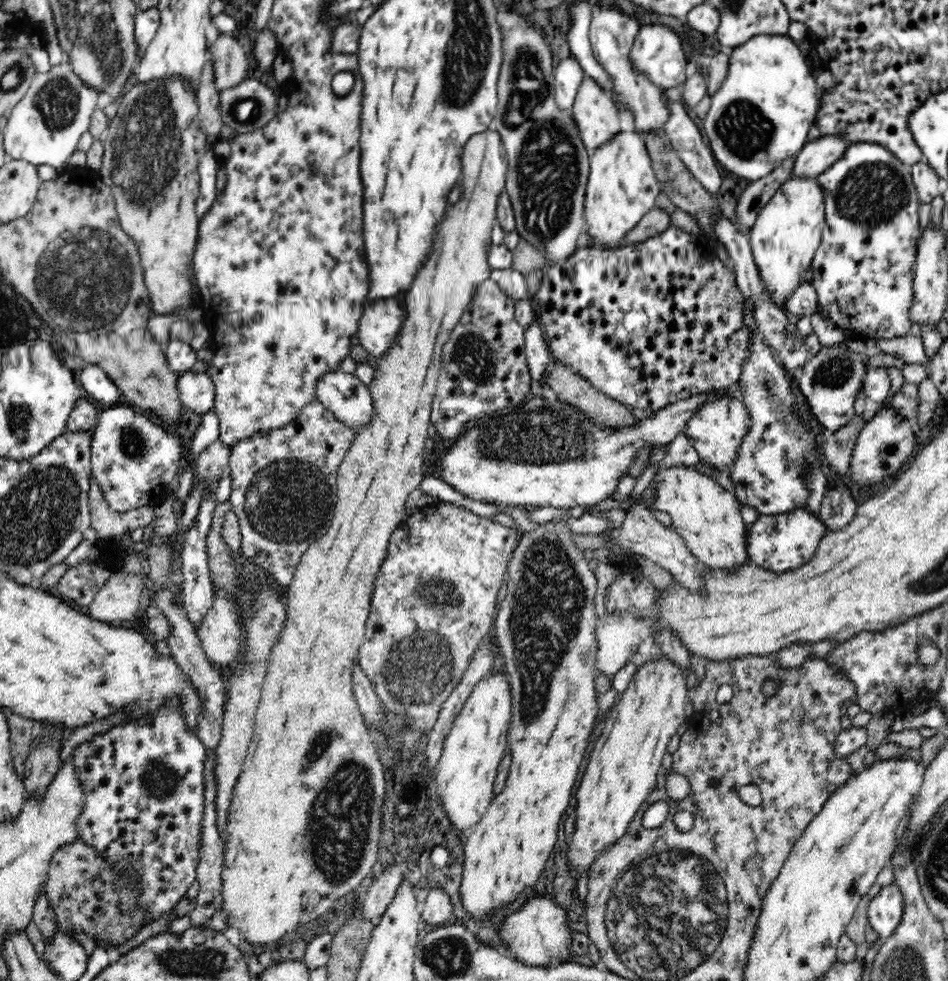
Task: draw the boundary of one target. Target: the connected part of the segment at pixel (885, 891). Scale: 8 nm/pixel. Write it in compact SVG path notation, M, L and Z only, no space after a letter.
M896 882L883 886L867 908L868 920L878 936L883 939L894 934L894 930L902 920L902 914L904 914L904 893Z

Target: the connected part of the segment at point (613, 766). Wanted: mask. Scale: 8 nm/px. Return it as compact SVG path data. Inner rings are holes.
M662 655L658 660L648 660L642 666L637 666L628 686L617 693L617 701L612 705L603 730L595 736L595 745L577 791L577 827L570 846L570 860L576 864L579 874L587 872L601 850L616 842L626 832L632 817L656 786L668 742L685 722L689 689L684 671L674 660Z

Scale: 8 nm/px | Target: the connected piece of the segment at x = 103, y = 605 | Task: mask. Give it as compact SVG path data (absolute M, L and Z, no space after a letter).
M115 572L98 590L88 608L88 617L100 623L117 624L138 618L144 581L125 572Z

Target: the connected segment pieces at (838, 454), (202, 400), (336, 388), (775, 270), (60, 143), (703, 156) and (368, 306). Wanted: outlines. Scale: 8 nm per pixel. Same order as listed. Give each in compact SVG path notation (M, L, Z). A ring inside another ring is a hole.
M856 414L846 426L834 432L824 441L822 449L836 474L849 472L854 447L864 425L863 415Z
M186 371L178 377L177 386L184 408L198 416L214 412L215 385L207 372Z
M328 372L318 381L316 396L338 422L353 430L372 422L374 399L354 373Z
M790 176L773 197L762 207L758 213L754 226L748 230L749 242L753 251L754 261L758 265L758 270L772 299L776 301L776 305L783 308L783 300L792 295L796 285L799 286L803 280L803 272L809 269L812 258L816 254L818 246L821 242L821 234L825 225L825 208L824 193L822 186L818 183L817 177L801 178L800 176Z
M66 59L47 73L36 72L26 96L16 103L8 118L2 137L7 158L28 161L36 167L45 164L62 175L81 135L89 131L90 114L98 106L99 95L83 85Z
M666 98L666 103L671 108L670 121L665 125L665 135L668 142L670 142L676 157L678 157L685 166L688 173L694 177L694 181L704 187L704 191L714 198L718 197L721 189L723 188L724 176L722 176L722 170L718 166L718 162L712 153L712 150L704 144L702 136L698 130L698 126L692 122L690 117L686 114L686 106L681 104L670 104Z
M394 298L370 300L362 308L358 338L368 353L380 359L388 348L396 346L406 322L406 309Z

